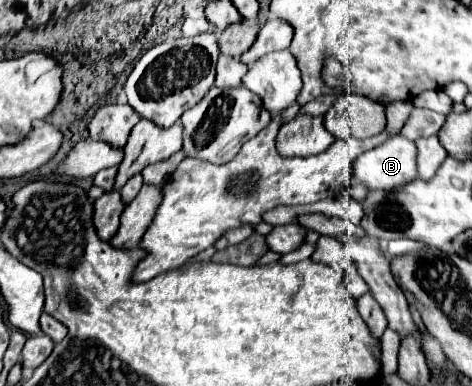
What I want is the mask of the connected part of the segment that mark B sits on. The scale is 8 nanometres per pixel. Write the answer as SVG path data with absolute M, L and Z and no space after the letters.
M393 137L387 143L365 151L353 161L351 177L361 181L367 191L395 191L417 177L415 145L405 137Z

